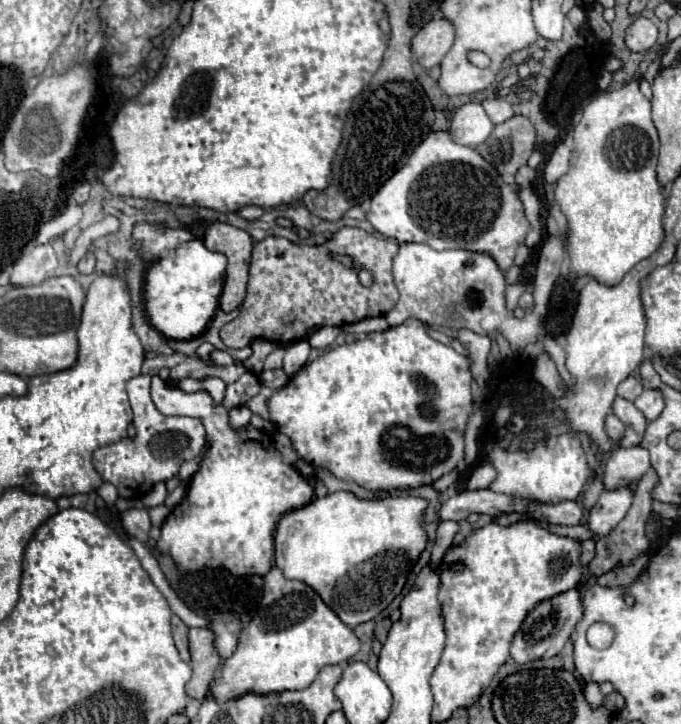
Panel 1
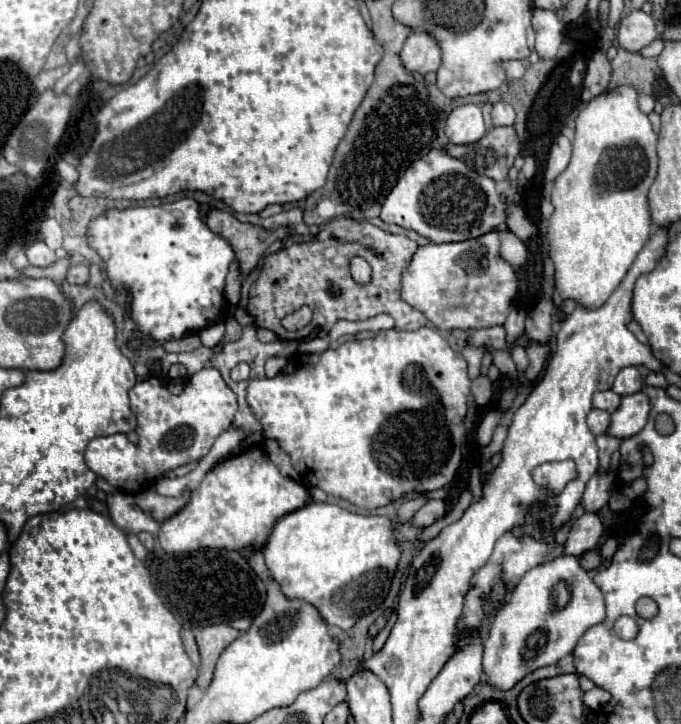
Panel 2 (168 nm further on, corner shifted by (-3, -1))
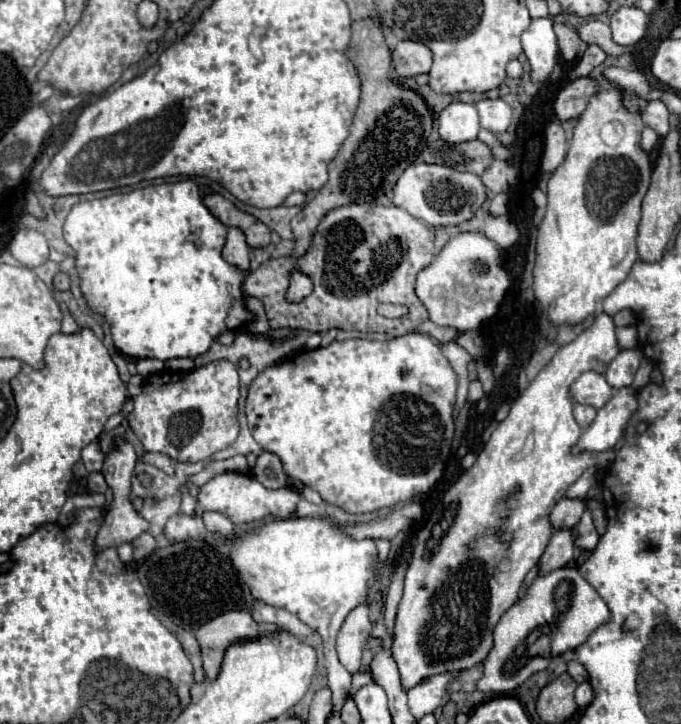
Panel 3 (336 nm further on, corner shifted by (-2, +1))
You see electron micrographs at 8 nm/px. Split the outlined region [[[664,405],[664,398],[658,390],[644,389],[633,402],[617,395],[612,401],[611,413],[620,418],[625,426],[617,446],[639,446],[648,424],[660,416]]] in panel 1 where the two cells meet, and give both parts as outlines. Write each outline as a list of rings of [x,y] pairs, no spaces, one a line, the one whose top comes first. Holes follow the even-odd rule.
[[[644,389],[640,396],[633,401],[634,406],[644,414],[648,423],[656,420],[664,410],[664,398],[658,390]]]
[[[618,395],[612,401],[611,413],[614,413],[616,417],[620,418],[625,426],[624,434],[617,446],[622,448],[639,446],[649,424],[644,414],[634,406],[633,402],[621,398]]]

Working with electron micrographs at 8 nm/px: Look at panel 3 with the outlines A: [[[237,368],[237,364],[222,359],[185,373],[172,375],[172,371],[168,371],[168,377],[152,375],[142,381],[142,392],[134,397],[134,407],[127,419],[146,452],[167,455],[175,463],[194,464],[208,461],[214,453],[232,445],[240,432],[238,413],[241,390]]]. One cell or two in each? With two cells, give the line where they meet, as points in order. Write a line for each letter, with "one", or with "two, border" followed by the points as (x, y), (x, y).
A: one

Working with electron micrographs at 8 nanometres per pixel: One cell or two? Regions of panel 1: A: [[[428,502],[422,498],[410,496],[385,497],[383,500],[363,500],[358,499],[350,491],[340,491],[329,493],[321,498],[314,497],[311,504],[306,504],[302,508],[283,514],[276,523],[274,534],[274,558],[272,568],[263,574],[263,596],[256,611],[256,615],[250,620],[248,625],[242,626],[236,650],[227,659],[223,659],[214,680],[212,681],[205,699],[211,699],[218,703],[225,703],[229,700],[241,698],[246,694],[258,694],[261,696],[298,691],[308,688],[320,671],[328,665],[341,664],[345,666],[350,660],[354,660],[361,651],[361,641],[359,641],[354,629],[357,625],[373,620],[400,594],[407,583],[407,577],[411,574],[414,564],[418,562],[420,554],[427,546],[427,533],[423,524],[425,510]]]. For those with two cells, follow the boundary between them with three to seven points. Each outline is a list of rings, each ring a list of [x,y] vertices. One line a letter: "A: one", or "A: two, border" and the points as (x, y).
A: two, border (274, 565), (287, 579), (297, 579), (311, 587), (353, 629)

